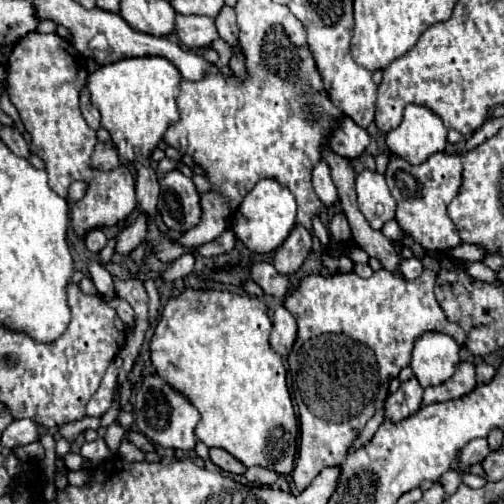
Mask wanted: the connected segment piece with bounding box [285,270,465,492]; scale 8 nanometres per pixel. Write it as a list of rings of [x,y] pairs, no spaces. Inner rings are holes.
[[[387,270],[373,272],[371,278],[359,278],[355,272],[333,274],[329,278],[311,274],[301,280],[299,288],[287,294],[285,308],[293,314],[299,326],[295,346],[287,358],[291,376],[297,382],[295,400],[299,406],[299,424],[301,424],[299,460],[293,470],[293,482],[299,492],[305,490],[325,466],[339,466],[345,460],[349,444],[357,438],[357,434],[367,424],[367,420],[377,410],[383,408],[385,398],[389,394],[387,382],[397,378],[399,372],[405,366],[409,366],[413,344],[417,336],[421,336],[421,332],[445,332],[447,336],[453,336],[459,346],[465,344],[463,328],[459,324],[449,322],[435,300],[435,294],[433,294],[435,278],[437,274],[433,270],[423,270],[423,274],[415,280],[395,278]],[[341,334],[357,342],[339,342],[337,336]]]

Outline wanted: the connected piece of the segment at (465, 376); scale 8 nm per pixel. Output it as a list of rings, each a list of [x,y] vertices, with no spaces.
[[[461,362],[453,378],[449,378],[441,386],[425,388],[421,404],[429,406],[429,404],[445,402],[445,400],[455,400],[473,392],[473,388],[475,388],[475,366],[471,362]]]

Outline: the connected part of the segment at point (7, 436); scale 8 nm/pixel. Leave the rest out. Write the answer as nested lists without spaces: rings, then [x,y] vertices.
[[[21,418],[21,420],[13,420],[9,424],[9,428],[3,432],[1,444],[5,448],[19,448],[19,446],[27,446],[37,440],[39,440],[37,424],[29,418]]]

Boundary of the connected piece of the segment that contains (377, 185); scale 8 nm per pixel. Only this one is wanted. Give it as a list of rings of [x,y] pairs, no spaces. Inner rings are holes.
[[[363,170],[357,176],[357,202],[361,214],[373,230],[381,230],[387,220],[395,218],[397,202],[389,194],[385,178],[377,172]]]

